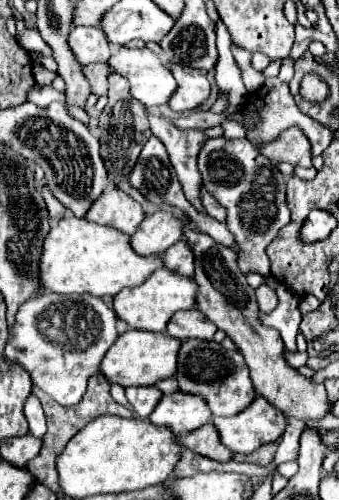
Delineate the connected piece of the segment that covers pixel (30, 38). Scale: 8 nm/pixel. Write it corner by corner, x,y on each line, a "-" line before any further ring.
34,27
34,29
24,29
24,31
20,31
18,35
16,35
16,39
24,45
24,49
28,49
28,51
40,51
42,55
46,55
46,57
50,57
52,55
52,47
42,39
42,35
40,35
40,31

